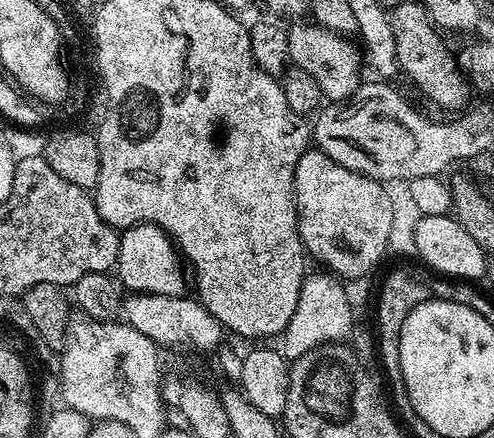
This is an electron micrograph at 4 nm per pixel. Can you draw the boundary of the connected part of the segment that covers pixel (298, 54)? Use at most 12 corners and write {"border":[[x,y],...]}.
{"border":[[316,22],[288,29],[289,59],[329,102],[363,83],[363,52]]}

